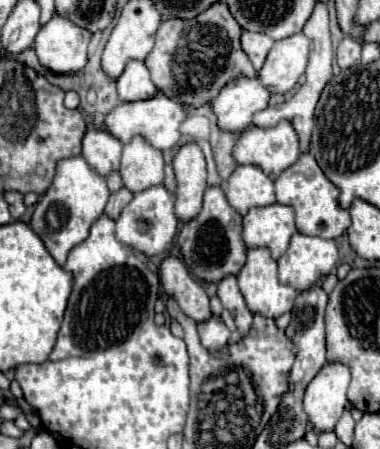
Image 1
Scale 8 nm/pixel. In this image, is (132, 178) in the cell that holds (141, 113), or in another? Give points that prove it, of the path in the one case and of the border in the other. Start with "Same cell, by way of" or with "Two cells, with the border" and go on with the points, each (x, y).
Two cells, with the border (124, 144), (130, 143), (135, 137), (139, 136), (143, 137), (149, 145), (165, 154)

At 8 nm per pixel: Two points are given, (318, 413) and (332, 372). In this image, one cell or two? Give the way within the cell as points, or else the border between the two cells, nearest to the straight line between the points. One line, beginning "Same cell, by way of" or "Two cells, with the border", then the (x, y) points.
Same cell, by way of (335, 390)

